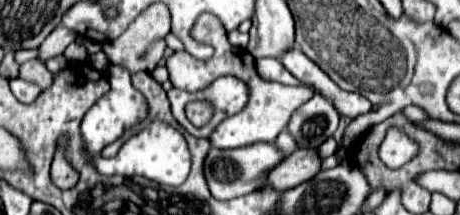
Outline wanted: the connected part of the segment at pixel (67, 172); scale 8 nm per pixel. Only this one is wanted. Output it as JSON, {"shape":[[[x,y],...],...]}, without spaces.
{"shape":[[[62,134],[60,136],[58,152],[56,152],[56,156],[54,156],[52,170],[50,170],[52,184],[58,186],[60,190],[70,190],[70,188],[74,188],[76,182],[78,182],[78,174],[76,174],[76,170],[66,162],[64,146],[67,138],[67,134]]]}

